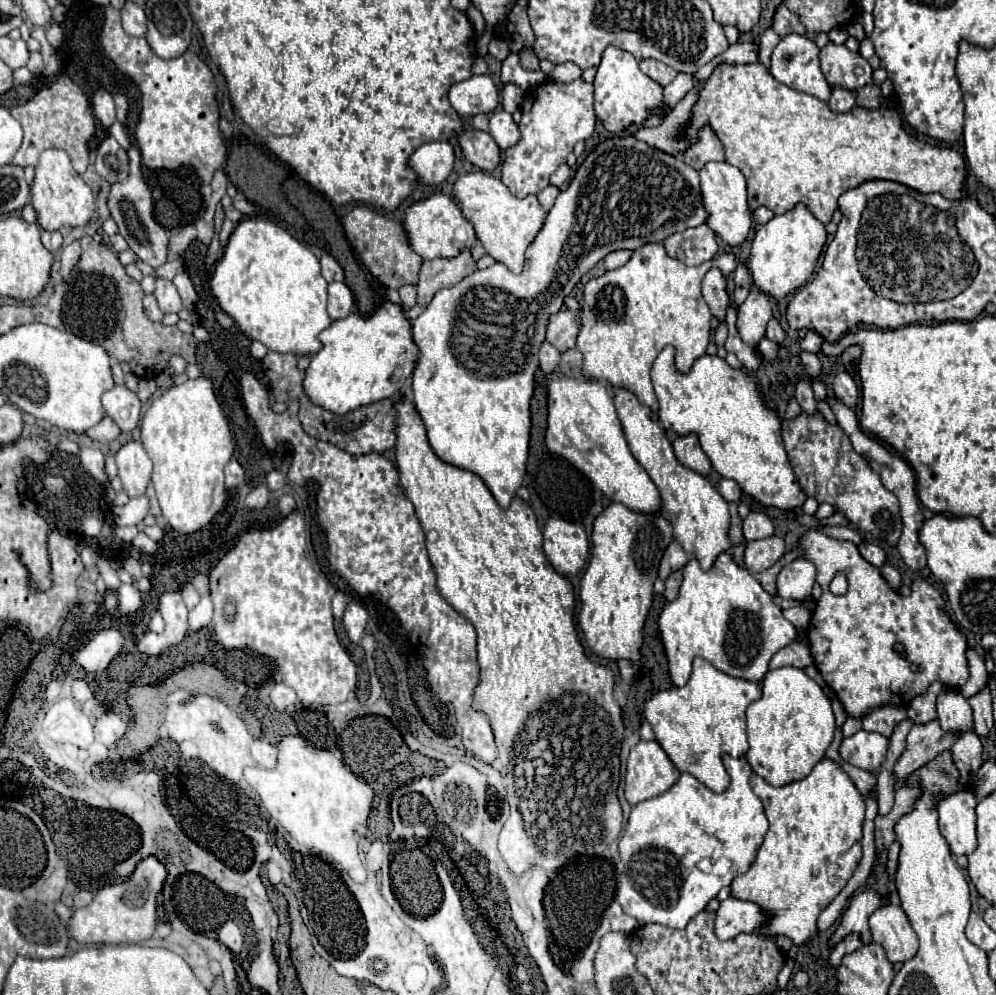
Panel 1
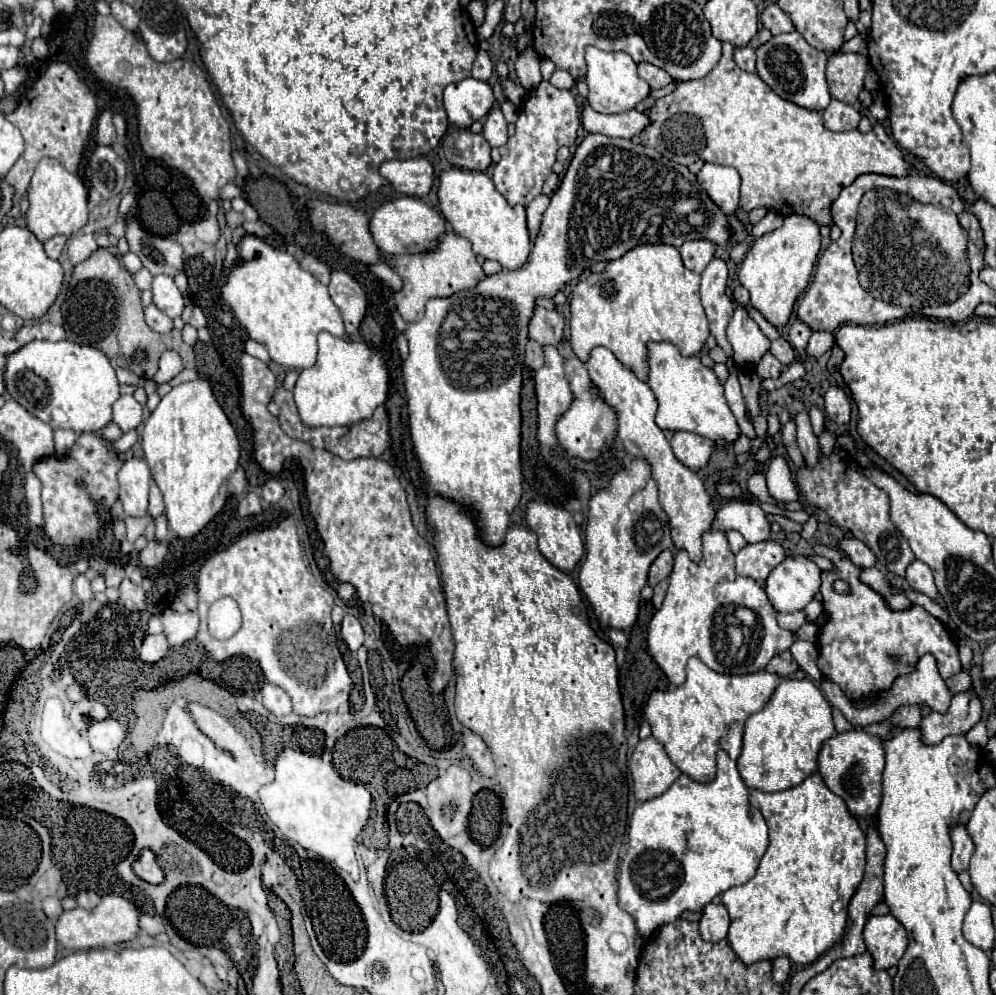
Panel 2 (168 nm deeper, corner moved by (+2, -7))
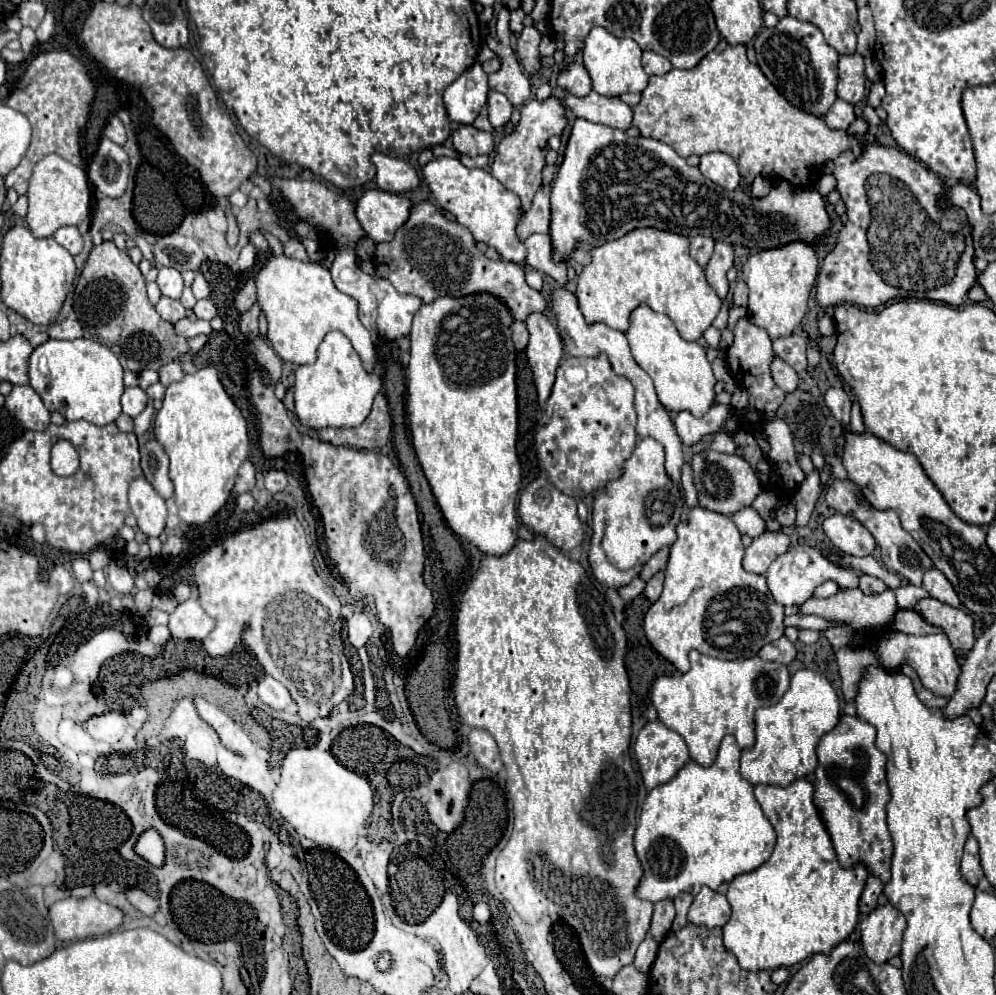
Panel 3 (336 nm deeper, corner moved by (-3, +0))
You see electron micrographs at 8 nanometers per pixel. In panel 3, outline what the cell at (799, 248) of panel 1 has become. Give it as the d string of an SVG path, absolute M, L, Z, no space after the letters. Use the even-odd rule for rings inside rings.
M788 242L788 246L760 250L752 254L742 268L742 280L748 284L750 290L748 320L756 326L762 326L772 340L780 336L790 336L806 314L806 304L816 274L818 254L816 246L808 242Z

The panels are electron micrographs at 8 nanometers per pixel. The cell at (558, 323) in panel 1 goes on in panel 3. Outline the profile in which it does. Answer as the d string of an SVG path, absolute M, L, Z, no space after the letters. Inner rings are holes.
M430 202L416 204L412 208L412 214L410 214L408 222L402 228L396 230L394 240L376 246L374 264L376 264L378 276L388 278L400 294L418 296L424 304L432 302L438 296L466 296L466 294L474 294L474 292L490 292L490 294L498 296L502 302L506 302L506 306L512 310L514 318L522 320L522 322L524 322L524 318L528 318L528 314L534 314L534 312L544 314L546 308L548 308L548 300L540 292L532 290L526 284L524 270L518 264L504 262L504 260L496 260L496 262L488 260L476 248L476 242L474 242L470 230L460 226L458 222L452 222L452 220L444 218L444 214L436 206L432 206Z

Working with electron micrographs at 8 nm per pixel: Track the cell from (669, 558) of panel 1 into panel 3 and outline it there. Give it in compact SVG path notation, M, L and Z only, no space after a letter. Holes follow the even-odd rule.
M664 546L662 550L658 550L658 552L644 564L640 578L642 578L642 580L650 580L656 572L664 570L664 566L666 566L666 562L668 562L668 554L670 554L670 548L668 548L668 546Z

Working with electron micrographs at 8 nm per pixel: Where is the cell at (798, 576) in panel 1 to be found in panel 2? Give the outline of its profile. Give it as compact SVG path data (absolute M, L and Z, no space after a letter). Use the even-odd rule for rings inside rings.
M803 555L785 557L765 581L769 603L779 613L805 609L821 587L821 573L823 571Z

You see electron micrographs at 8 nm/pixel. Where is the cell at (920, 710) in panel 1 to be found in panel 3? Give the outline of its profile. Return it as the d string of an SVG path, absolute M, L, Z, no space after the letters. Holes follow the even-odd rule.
M934 598L920 600L914 606L914 610L920 612L930 624L944 628L958 658L966 658L970 654L976 642L976 634L974 634L974 618L966 610L952 608Z

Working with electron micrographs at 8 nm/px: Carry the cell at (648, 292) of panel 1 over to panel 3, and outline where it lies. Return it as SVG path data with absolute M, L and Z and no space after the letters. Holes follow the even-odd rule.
M638 228L638 230L628 232L620 240L606 242L604 246L594 248L592 262L588 266L584 266L584 270L578 276L576 298L578 298L580 312L584 314L584 320L588 324L604 322L606 326L626 334L626 330L630 326L632 310L636 310L636 306L644 304L654 312L668 314L668 318L678 328L680 336L684 336L684 340L690 340L690 342L698 340L706 332L706 328L710 328L710 324L716 318L720 304L722 304L720 298L716 296L716 292L708 286L704 268L688 254L688 238L684 238L680 234L672 234L672 232L654 230L654 228Z

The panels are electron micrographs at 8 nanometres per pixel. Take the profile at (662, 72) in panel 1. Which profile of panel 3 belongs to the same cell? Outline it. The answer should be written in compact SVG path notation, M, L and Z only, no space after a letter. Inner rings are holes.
M646 50L642 54L642 66L644 66L646 74L658 74L658 76L668 74L672 70L672 64L664 56L660 56L660 54L652 52L652 50Z

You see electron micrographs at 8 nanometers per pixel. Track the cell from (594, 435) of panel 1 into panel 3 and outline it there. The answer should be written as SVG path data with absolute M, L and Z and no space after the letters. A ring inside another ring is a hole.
M530 314L526 326L530 332L526 356L534 372L538 404L544 404L548 400L548 394L552 394L552 382L556 380L556 370L562 362L562 338L546 314Z

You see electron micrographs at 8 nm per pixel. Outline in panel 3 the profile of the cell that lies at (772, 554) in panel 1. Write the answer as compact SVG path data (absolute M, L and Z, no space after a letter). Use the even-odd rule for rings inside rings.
M764 532L762 536L754 538L752 544L746 548L742 566L754 574L766 574L768 566L786 550L790 548L790 536L786 532Z

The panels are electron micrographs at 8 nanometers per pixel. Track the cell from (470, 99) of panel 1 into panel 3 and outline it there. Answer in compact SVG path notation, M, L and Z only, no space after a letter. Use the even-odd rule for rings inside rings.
M476 62L444 90L444 104L450 120L458 124L472 124L480 114L480 108L486 104L488 92L488 74Z

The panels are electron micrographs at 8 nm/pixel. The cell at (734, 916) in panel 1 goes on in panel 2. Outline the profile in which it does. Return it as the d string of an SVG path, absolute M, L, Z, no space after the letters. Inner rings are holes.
M709 903L701 909L699 931L705 941L721 941L727 937L729 931L729 913L725 905Z

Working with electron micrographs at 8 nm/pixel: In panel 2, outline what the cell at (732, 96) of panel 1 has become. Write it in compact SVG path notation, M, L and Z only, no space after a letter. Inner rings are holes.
M723 42L721 59L707 77L697 81L679 81L675 91L645 109L645 115L651 119L649 127L639 135L645 147L657 149L661 155L681 165L691 165L693 161L703 159L735 167L741 175L739 207L743 211L751 211L755 207L767 207L781 215L789 215L793 211L813 219L817 225L831 225L831 203L843 187L855 181L855 177L863 173L903 177L903 173L909 173L911 167L905 163L903 153L881 123L875 123L869 133L859 133L857 129L833 133L825 129L821 113L781 99L757 73L739 69L733 61L734 49L731 43Z

